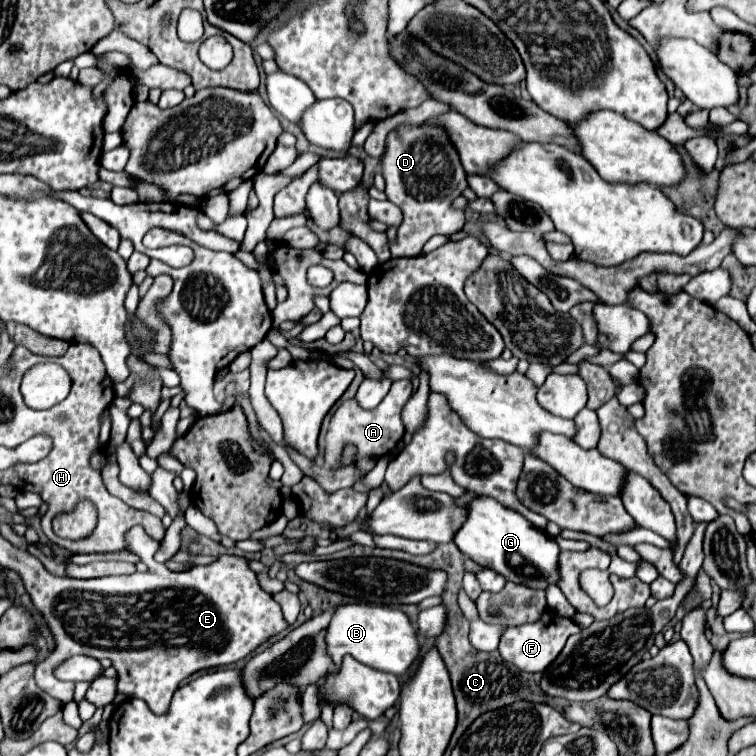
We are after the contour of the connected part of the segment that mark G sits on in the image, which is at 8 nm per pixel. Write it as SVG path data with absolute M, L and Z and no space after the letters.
M466 494L458 500L470 508L466 524L458 530L454 538L456 546L466 556L470 556L474 562L478 562L484 568L502 574L508 582L524 584L526 588L546 590L548 586L558 586L560 546L554 538L528 524L528 520L522 514L504 508L502 504L498 504L488 496Z

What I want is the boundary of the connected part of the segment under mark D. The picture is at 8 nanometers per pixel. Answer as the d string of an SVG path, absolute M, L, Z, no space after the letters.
M402 124L398 130L392 130L386 138L380 172L386 180L384 192L388 200L404 214L396 238L388 240L394 258L418 256L434 234L460 232L466 224L464 210L456 210L452 202L468 188L468 174L464 172L460 156L456 154L456 148L452 148L448 136L444 136L444 128L440 128L440 124Z

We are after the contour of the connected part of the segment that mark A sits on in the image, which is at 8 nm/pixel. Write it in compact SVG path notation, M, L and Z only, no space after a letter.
M396 380L386 394L386 398L374 408L374 410L364 410L356 398L346 400L338 406L336 418L330 422L330 430L326 434L326 446L324 446L324 462L330 470L342 468L342 456L344 448L348 444L356 446L356 456L354 462L360 462L362 458L384 458L388 456L396 444L404 436L404 424L402 424L402 408L412 396L412 382L410 380Z

